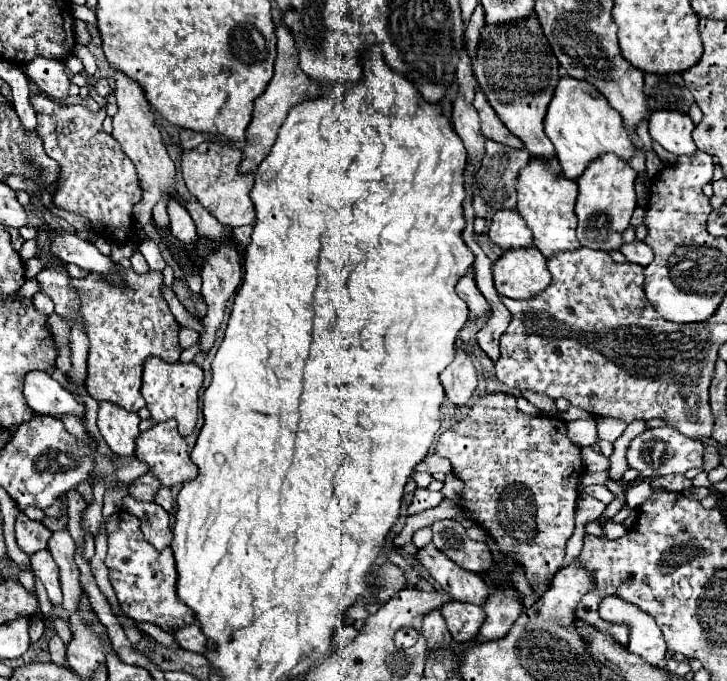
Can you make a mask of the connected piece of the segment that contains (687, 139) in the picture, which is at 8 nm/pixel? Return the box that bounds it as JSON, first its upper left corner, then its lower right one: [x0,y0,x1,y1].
[649,111,697,155]

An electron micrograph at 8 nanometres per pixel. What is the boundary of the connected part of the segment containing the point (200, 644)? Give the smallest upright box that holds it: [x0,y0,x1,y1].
[173,623,207,653]

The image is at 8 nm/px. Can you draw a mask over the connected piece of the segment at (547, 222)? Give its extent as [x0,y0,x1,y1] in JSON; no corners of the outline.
[517,157,581,255]

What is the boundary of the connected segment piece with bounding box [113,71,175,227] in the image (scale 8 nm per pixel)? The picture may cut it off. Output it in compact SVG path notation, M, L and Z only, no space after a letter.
M115 71L113 95L115 95L117 107L119 107L119 111L113 117L113 137L119 141L125 155L135 163L137 175L139 175L141 185L143 185L143 199L133 207L132 211L133 224L142 227L152 219L153 205L163 195L171 197L171 193L175 193L175 165L169 159L167 149L165 149L163 139L161 139L161 133L155 127L155 117L151 113L149 101L145 99L141 85L137 85L137 81L127 77L125 73Z

